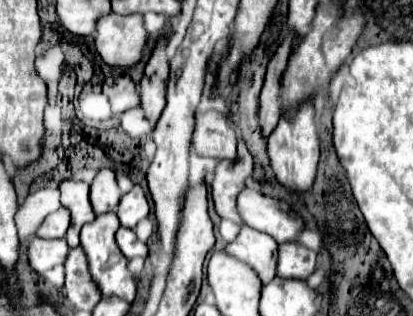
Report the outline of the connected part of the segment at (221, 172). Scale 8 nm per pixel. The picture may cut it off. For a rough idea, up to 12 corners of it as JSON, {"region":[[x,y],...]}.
{"region":[[245,140],[237,160],[219,160],[211,196],[215,212],[241,224],[235,198],[253,172]]}

